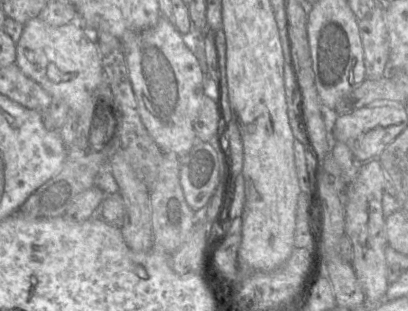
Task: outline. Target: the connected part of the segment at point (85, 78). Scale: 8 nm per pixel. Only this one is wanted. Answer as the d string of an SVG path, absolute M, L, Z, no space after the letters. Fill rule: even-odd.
M39 17L27 21L23 25L23 32L16 43L16 62L23 74L37 82L51 97L56 97L67 103L70 110L79 114L91 99L95 89L104 81L104 71L97 43L94 43L85 33L83 26L69 23L62 26L50 25ZM55 65L61 73L61 80L55 82L50 79L48 69Z

